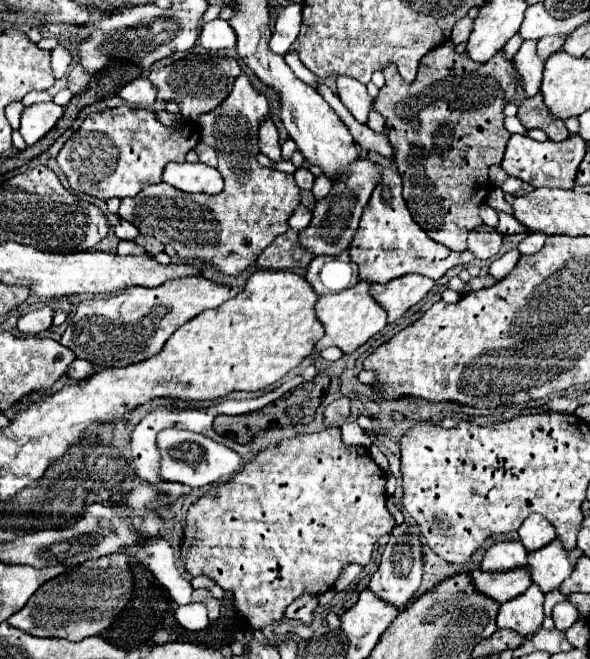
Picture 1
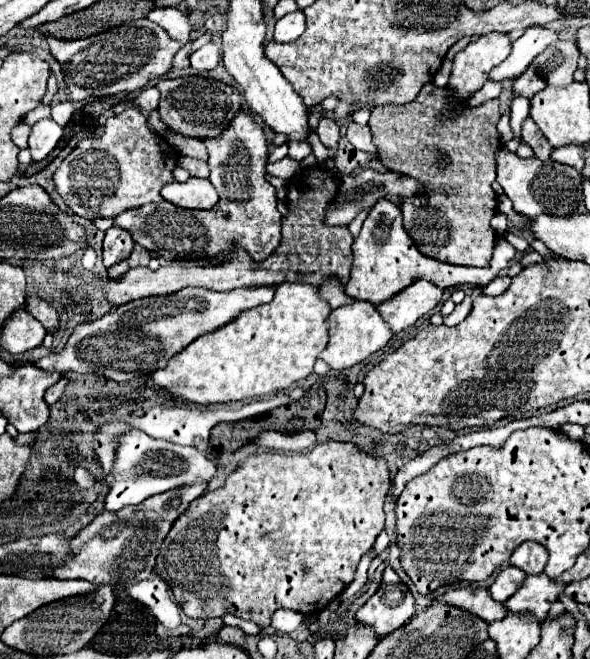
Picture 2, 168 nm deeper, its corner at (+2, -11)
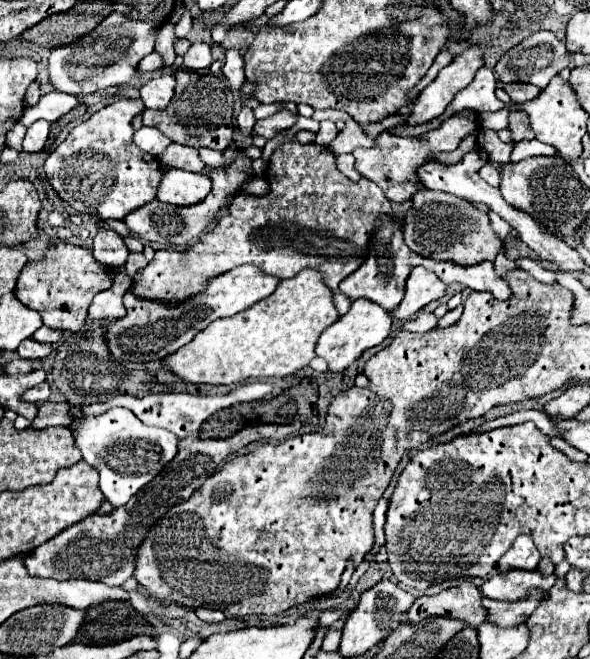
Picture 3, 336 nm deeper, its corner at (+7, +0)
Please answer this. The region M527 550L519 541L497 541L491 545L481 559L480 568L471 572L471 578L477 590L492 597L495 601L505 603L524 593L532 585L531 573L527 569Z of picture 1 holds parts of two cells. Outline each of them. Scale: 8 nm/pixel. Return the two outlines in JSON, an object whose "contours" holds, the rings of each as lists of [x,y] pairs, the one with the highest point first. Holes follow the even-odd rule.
{"contours":[[[[497,541],[491,545],[481,559],[480,568],[483,571],[507,571],[509,569],[527,566],[527,550],[519,541]]],[[[526,566],[493,572],[478,568],[471,572],[471,578],[477,590],[501,604],[523,594],[532,585],[531,573]]]]}

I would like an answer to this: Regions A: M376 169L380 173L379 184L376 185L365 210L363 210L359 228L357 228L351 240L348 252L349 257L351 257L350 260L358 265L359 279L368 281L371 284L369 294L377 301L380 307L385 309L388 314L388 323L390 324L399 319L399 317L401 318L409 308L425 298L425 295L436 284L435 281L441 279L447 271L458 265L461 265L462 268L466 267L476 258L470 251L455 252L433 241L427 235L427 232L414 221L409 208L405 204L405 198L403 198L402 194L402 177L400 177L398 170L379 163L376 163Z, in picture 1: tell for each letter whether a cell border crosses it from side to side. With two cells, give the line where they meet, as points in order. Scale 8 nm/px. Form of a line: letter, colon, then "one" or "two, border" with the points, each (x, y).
A: two, border (434, 281), (428, 276), (410, 273), (397, 276), (386, 282), (373, 282), (371, 284)

